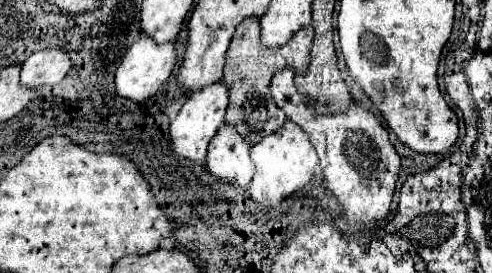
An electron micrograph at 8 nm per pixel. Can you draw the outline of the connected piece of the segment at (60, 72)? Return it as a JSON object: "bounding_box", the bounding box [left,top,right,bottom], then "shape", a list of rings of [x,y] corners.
{"bounding_box":[20,47,72,87],"shape":[[[46,47],[46,49],[32,53],[22,63],[20,81],[28,87],[54,85],[66,77],[70,67],[72,67],[72,61],[66,51],[58,47]]]}

